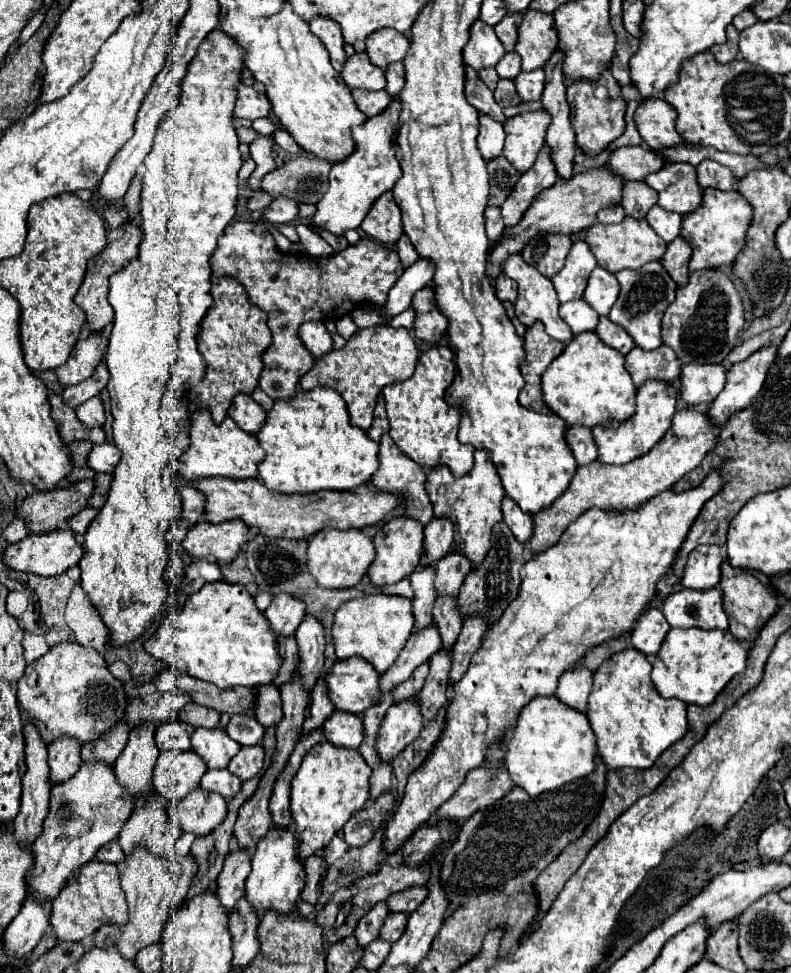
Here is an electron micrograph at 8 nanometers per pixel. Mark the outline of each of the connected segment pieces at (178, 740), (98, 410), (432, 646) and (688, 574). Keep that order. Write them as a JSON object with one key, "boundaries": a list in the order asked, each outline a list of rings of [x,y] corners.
{"boundaries":[[[[167,722],[155,730],[155,744],[159,752],[181,754],[181,750],[189,750],[189,738],[193,734],[193,726],[185,726],[181,722]]],[[[97,396],[97,398],[91,398],[89,402],[85,402],[85,404],[81,404],[79,408],[77,408],[77,418],[81,420],[81,424],[85,426],[85,428],[97,428],[97,426],[103,426],[103,422],[105,422],[105,414],[103,414],[103,402],[101,402],[101,398]]],[[[433,624],[425,630],[415,630],[401,650],[397,662],[385,674],[381,674],[381,692],[391,692],[395,686],[405,682],[413,670],[427,662],[439,648],[441,638],[437,638],[437,628]]],[[[697,546],[685,564],[685,572],[681,578],[683,588],[691,590],[711,590],[717,588],[721,578],[721,546]]]]}

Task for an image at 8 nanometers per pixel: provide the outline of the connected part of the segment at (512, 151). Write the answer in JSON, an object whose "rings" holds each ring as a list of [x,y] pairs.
{"rings":[[[537,110],[517,114],[503,124],[507,132],[503,156],[519,172],[527,172],[533,166],[539,150],[545,144],[549,122],[551,122],[549,114],[545,114],[545,110]]]}

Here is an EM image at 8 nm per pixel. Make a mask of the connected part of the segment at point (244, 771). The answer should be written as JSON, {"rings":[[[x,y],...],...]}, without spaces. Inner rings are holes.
{"rings":[[[259,744],[257,746],[245,746],[237,752],[237,756],[231,758],[227,770],[241,780],[249,780],[263,768],[263,756],[265,756],[265,752]]]}

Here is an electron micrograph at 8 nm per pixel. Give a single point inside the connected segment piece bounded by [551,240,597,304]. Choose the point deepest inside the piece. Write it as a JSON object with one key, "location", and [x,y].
{"location":[570,281]}

